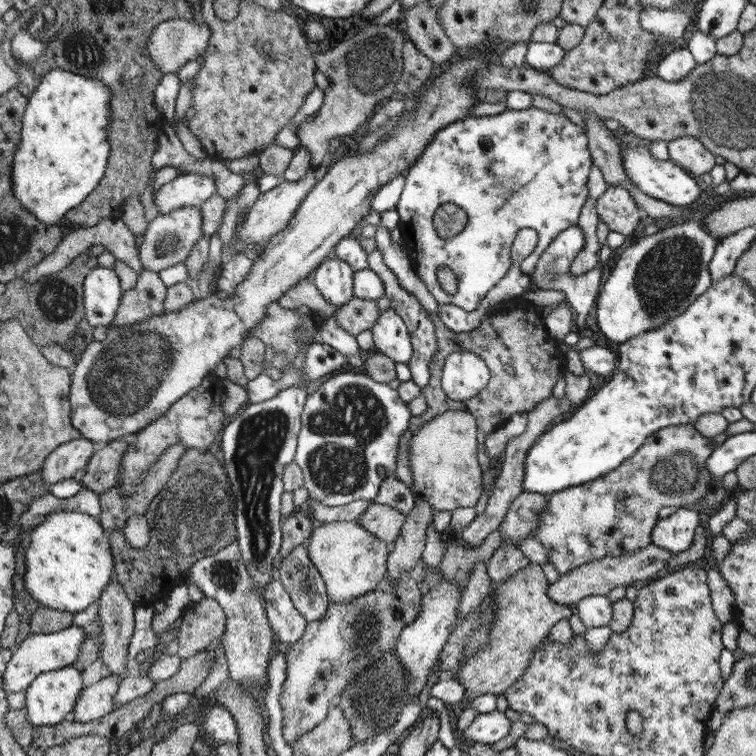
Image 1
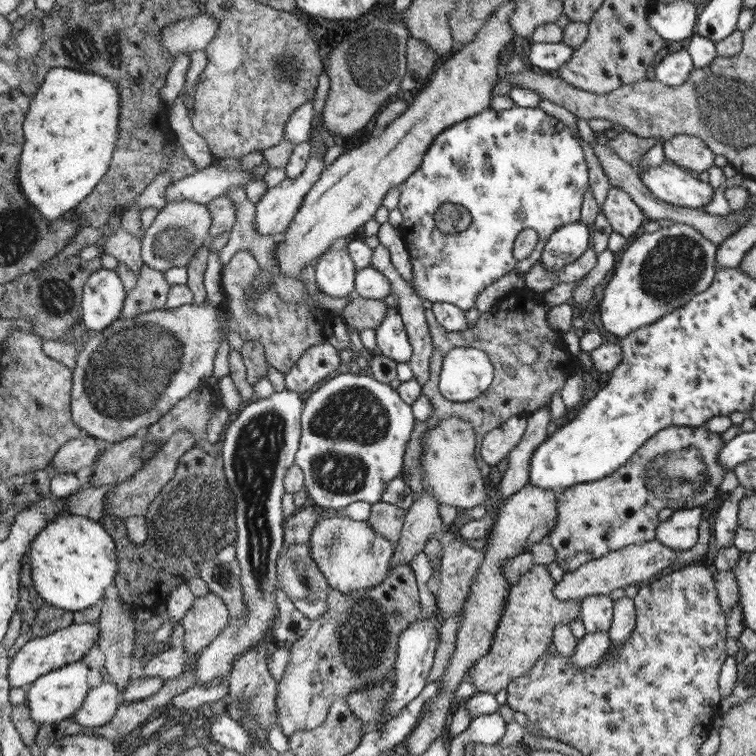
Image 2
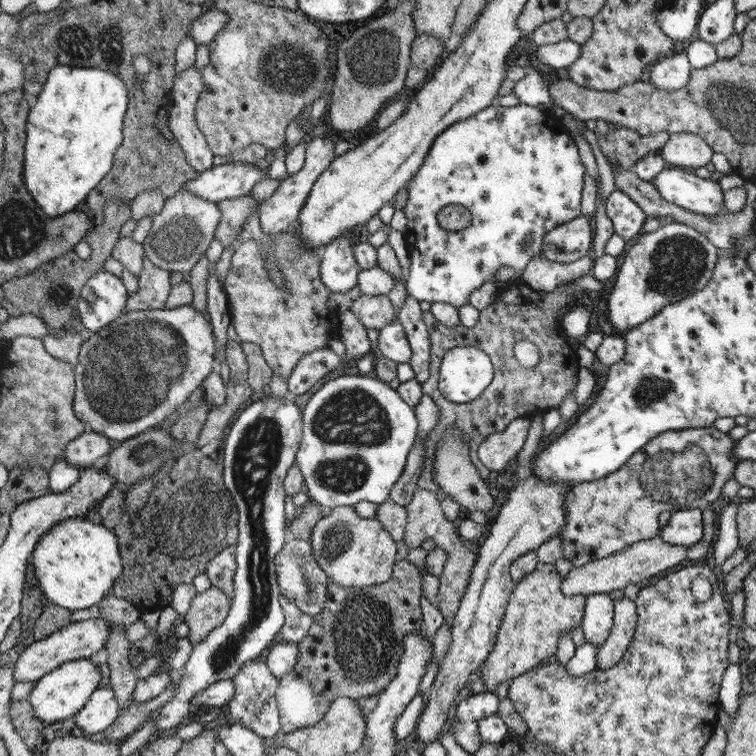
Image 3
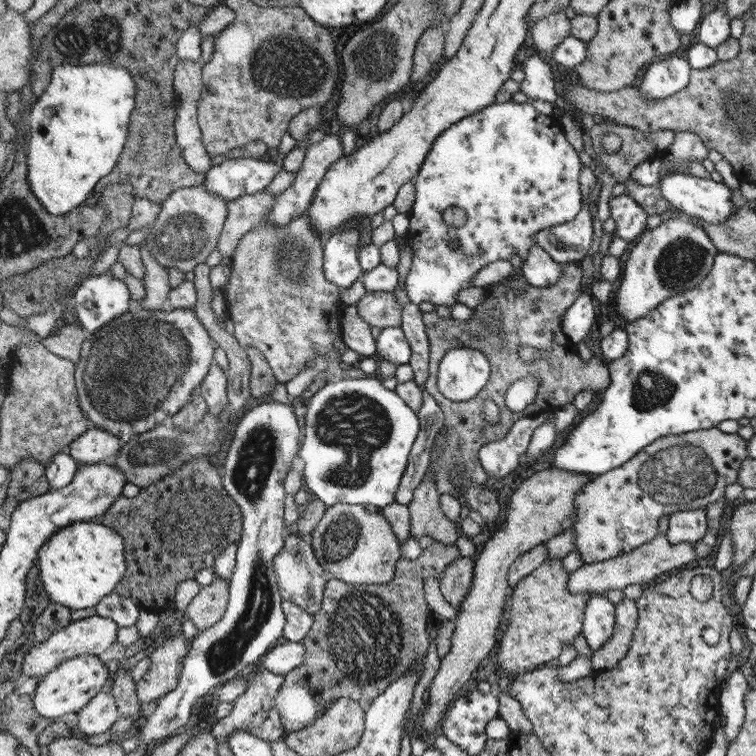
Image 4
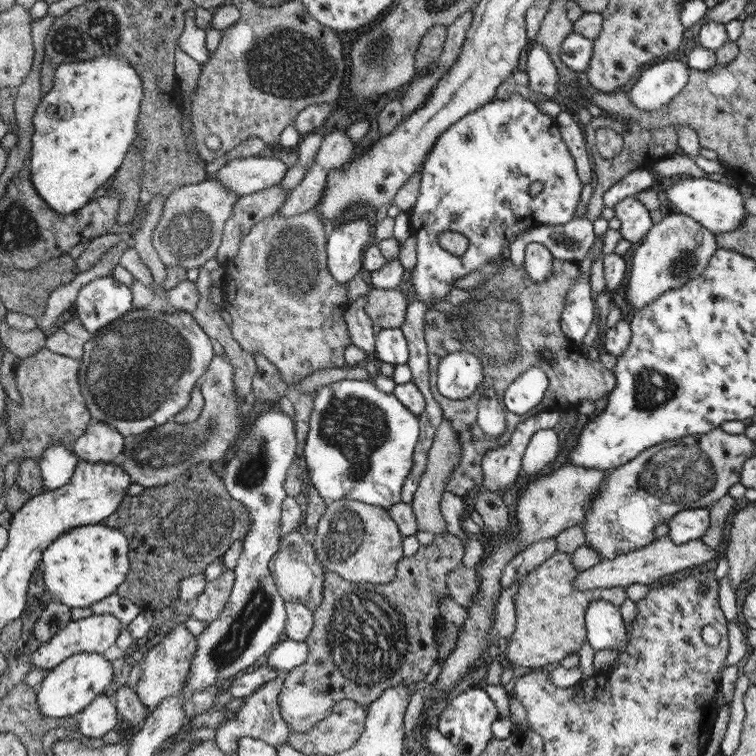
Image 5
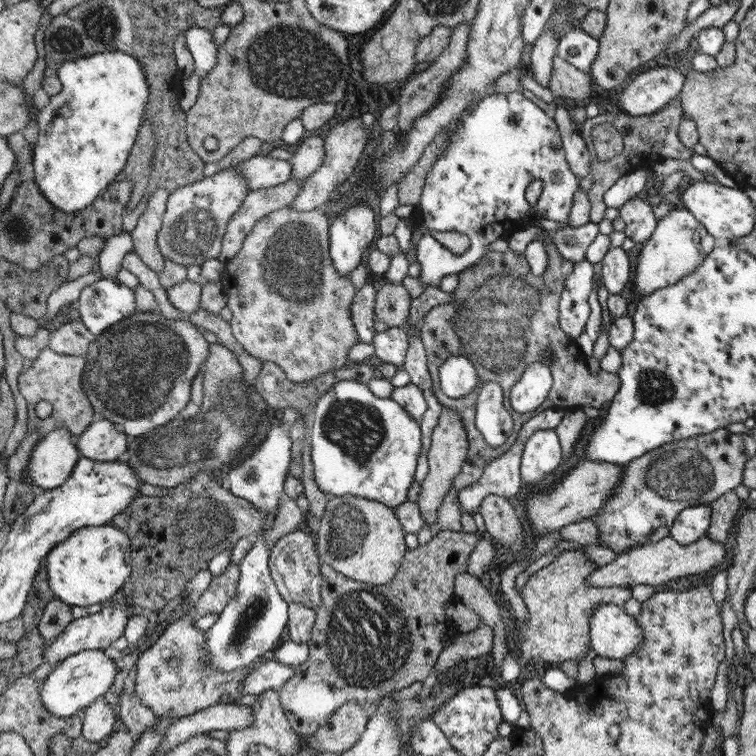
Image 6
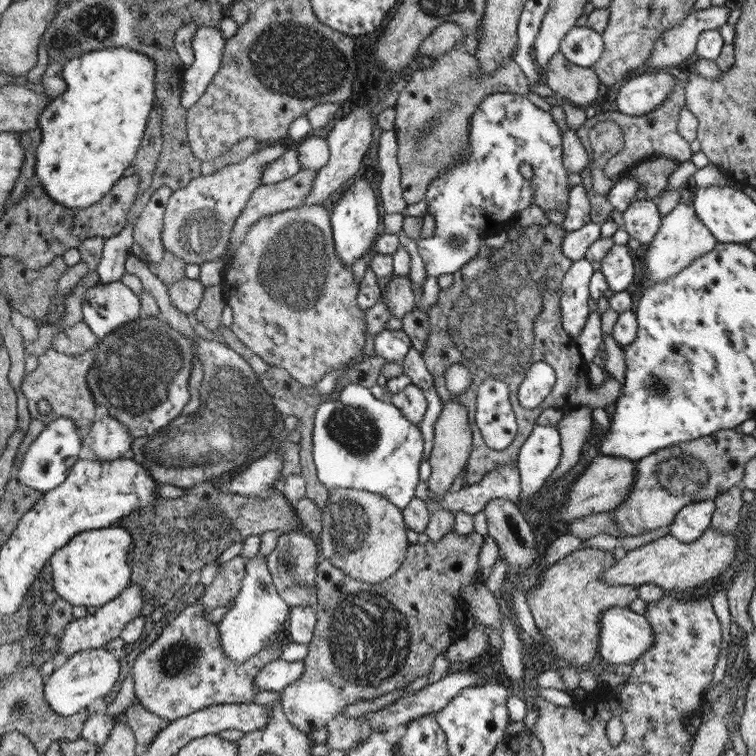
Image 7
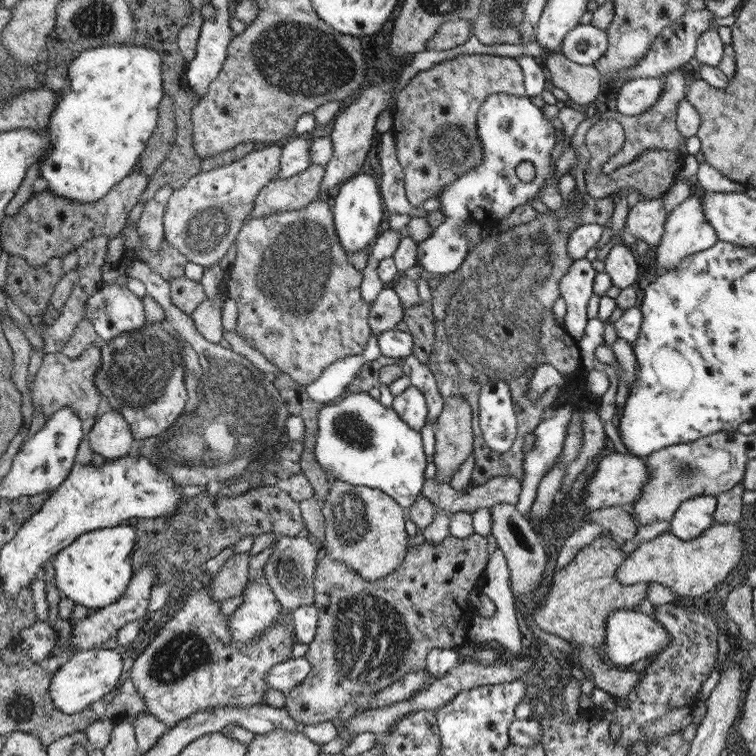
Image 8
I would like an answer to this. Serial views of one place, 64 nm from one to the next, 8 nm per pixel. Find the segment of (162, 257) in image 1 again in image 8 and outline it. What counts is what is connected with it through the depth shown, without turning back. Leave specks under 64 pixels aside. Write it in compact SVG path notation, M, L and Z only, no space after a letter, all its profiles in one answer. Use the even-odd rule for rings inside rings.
M269 146L247 154L239 162L221 166L217 170L199 172L191 176L181 188L173 190L163 214L163 236L189 262L201 268L217 266L227 248L235 244L243 222L251 218L255 198L281 172L281 148Z

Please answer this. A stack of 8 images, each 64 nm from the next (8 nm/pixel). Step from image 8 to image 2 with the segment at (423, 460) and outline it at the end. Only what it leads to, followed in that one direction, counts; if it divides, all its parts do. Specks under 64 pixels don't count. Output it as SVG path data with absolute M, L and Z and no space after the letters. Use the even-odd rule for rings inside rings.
M355 370L327 380L303 402L303 440L299 440L299 454L295 456L295 466L303 474L309 502L321 510L343 510L359 500L371 506L379 504L387 484L403 474L403 454L413 426L415 418L411 406L407 406L389 384L359 376Z

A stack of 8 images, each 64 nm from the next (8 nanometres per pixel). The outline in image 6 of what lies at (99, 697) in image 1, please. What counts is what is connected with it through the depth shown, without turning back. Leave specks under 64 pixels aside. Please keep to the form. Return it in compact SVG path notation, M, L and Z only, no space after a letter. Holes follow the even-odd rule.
M97 698L89 708L85 708L81 738L93 744L107 738L117 726L119 726L119 720L115 720L109 704L105 704L103 698Z

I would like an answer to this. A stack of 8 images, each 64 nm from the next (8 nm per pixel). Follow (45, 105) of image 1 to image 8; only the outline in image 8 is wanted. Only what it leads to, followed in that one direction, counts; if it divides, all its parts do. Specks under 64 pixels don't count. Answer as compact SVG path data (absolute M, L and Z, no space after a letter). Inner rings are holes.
M117 44L117 46L103 46L103 48L89 48L85 52L79 54L79 60L75 60L75 64L71 64L69 68L69 76L71 76L71 84L69 84L69 92L63 94L63 98L57 102L55 112L51 112L51 122L47 126L47 134L51 136L53 148L49 152L49 156L41 162L39 166L39 174L41 178L47 180L49 184L49 192L59 196L59 198L73 198L75 202L93 202L99 200L101 196L105 196L115 184L119 184L125 176L129 176L131 172L137 170L139 164L139 156L143 154L143 150L147 148L147 142L151 140L151 136L155 134L155 128L159 124L159 104L163 100L167 100L165 90L163 90L163 58L159 58L157 50L147 46L147 44Z

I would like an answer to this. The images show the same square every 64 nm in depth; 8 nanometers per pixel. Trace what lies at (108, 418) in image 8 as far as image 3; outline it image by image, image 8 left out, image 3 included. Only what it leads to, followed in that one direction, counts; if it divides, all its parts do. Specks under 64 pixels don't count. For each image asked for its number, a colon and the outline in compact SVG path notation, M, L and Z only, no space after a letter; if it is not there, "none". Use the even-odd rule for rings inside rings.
3: M87 430L85 434L77 436L75 440L71 440L65 446L63 458L69 460L69 466L91 468L95 464L95 460L99 460L103 456L109 456L109 452L113 448L117 448L117 442L111 442L103 434Z
4: M89 426L89 430L79 436L75 442L69 444L67 448L67 454L71 454L77 464L99 464L105 462L107 458L113 458L119 454L123 442L119 442L119 438L103 432L103 430L97 430L95 426Z
5: M91 422L85 432L71 444L79 460L109 464L117 454L123 454L125 438L105 422Z
6: M103 418L99 422L91 422L75 444L85 458L97 462L115 462L125 450L129 450L129 440L131 438L121 432L117 424Z
7: M103 416L101 420L93 422L91 432L87 438L83 438L83 444L87 444L99 460L117 460L123 452L127 452L133 444L131 432L113 416Z

